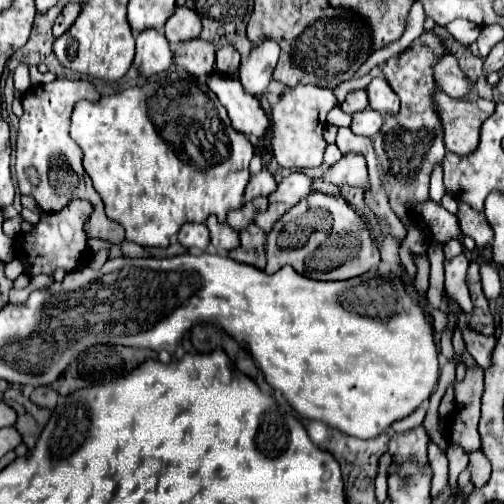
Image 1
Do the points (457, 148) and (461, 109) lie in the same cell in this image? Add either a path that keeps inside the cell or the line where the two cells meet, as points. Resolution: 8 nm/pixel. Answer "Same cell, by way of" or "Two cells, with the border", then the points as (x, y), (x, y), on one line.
Same cell, by way of (460, 135)

